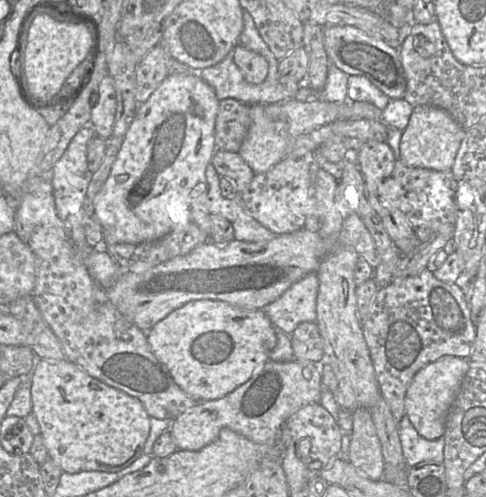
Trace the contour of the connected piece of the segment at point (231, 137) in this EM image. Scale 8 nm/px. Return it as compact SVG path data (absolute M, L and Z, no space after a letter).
M234 99L220 100L215 121L217 149L238 153L252 123L251 108Z

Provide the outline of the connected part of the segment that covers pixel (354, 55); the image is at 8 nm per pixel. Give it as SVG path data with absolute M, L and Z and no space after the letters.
M328 26L323 28L323 34L324 47L330 64L347 75L366 77L390 99L404 98L407 80L398 47L353 26Z

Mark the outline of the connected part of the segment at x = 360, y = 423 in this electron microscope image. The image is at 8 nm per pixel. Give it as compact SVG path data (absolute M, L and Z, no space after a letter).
M362 407L351 412L351 415L353 419L353 427L349 434L348 460L352 466L366 477L375 481L382 480L385 461L370 411Z

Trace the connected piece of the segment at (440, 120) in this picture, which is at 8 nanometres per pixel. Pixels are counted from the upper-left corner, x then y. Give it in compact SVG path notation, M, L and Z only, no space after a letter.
M418 106L402 131L398 160L410 167L450 171L464 136L465 129L447 111L434 106Z

